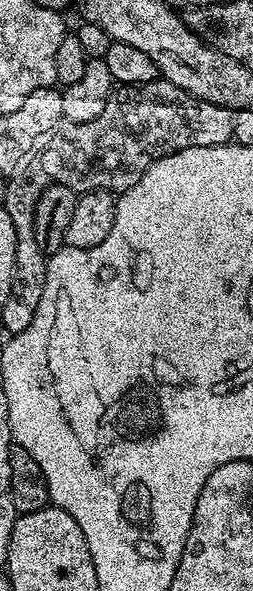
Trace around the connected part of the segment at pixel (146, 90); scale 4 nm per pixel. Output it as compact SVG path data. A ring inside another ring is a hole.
M158 79L151 83L143 83L142 85L122 85L114 88L113 94L107 99L107 107L103 107L103 115L99 115L99 119L91 119L91 123L75 123L74 121L62 121L61 125L51 135L51 139L45 145L44 151L41 152L39 158L39 169L41 165L41 173L46 178L46 182L62 185L63 187L71 187L77 194L83 194L87 191L95 191L96 189L107 189L114 195L120 195L126 189L130 189L135 183L139 183L139 179L145 176L146 169L150 168L160 157L166 157L172 153L183 151L187 147L211 147L212 145L228 145L233 141L233 115L230 110L225 109L222 105L215 103L207 103L203 99L199 99L195 95L191 95L187 91L183 91L179 87L175 87L175 83Z

